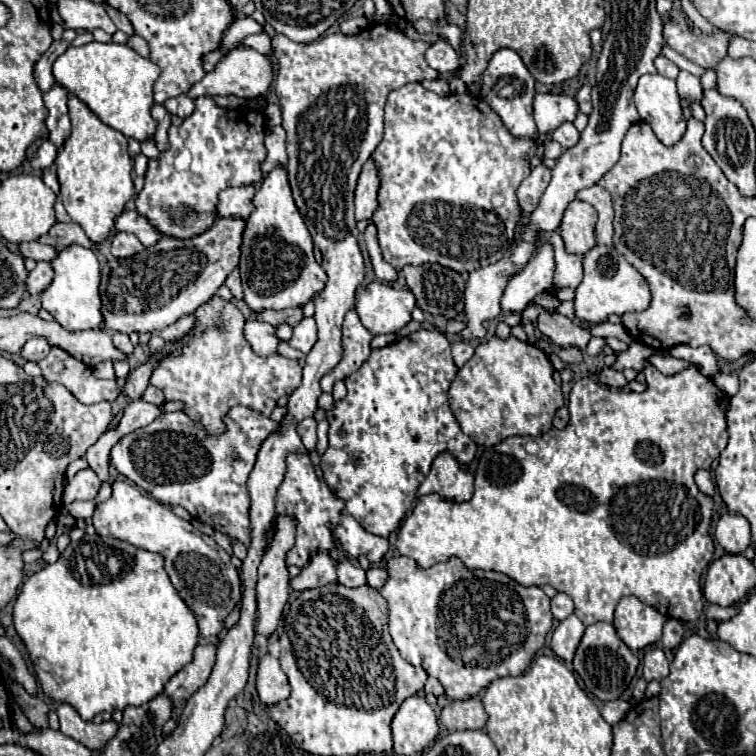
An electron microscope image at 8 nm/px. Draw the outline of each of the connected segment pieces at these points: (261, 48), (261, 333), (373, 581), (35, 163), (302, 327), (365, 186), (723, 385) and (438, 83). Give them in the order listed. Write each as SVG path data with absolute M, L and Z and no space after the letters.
M265 32L259 34L259 36L247 36L247 38L241 42L241 46L253 48L253 50L265 54L265 56L271 54L271 38L269 38Z
M247 320L243 332L245 332L247 342L251 344L251 348L259 356L271 356L271 354L277 352L279 338L275 336L275 326L263 324L263 322L257 322L257 320Z
M371 568L367 572L367 584L371 588L377 588L379 590L385 584L385 580L387 580L387 570L385 568Z
M43 140L43 142L41 142L41 146L37 148L35 156L31 158L31 166L33 166L33 168L37 168L37 170L49 168L49 166L53 164L55 156L57 156L57 146L55 146L53 142L49 142L49 140Z
M303 318L295 330L293 330L293 336L289 340L289 344L297 350L301 350L303 354L307 354L317 342L317 332L315 332L315 320L313 318Z
M367 160L355 190L355 218L357 220L371 220L371 216L379 208L379 200L377 200L379 188L381 188L379 168L373 160Z
M719 372L717 378L713 380L723 392L727 392L729 396L735 396L739 392L739 380L737 380L737 372Z
M443 79L423 80L421 84L425 89L435 92L439 96L447 96L451 93L448 81Z

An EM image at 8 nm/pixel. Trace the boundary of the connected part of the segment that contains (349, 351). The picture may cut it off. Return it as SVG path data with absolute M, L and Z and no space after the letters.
M349 310L345 314L345 322L343 322L343 350L345 350L345 354L343 354L343 360L335 366L335 370L329 376L323 376L323 380L321 380L323 392L331 392L335 380L347 378L351 372L355 372L369 358L371 340L373 340L373 334L361 324L357 312Z

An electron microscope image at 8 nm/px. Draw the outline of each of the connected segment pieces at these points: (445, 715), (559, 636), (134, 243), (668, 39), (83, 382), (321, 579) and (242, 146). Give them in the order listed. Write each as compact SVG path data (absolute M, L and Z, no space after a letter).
M479 698L469 700L453 700L449 702L439 716L439 722L449 730L483 730L487 722L487 714Z
M571 614L569 618L565 618L563 622L559 622L559 626L553 630L553 638L551 638L551 648L553 652L565 660L565 662L571 662L573 656L575 656L575 650L581 642L585 634L585 626L583 622Z
M117 232L111 242L111 254L115 258L127 258L127 256L133 256L135 252L143 252L143 250L145 250L145 246L139 242L139 238L129 232Z
M679 10L669 12L669 20L663 26L663 38L669 48L685 56L687 60L699 64L705 70L717 68L717 64L727 56L729 42L733 34L727 30L715 30L711 34L689 26L689 20Z
M51 348L49 356L43 358L39 362L41 366L41 372L43 372L43 378L49 380L49 382L59 382L63 384L81 404L97 404L97 402L115 402L115 398L119 396L119 386L115 380L99 380L91 374L91 368L87 364L83 364L81 360L75 360L71 354L63 352L61 348Z
M317 554L301 570L301 574L291 580L291 590L293 592L313 590L313 588L319 588L319 586L333 584L335 580L337 580L337 576L335 576L335 562L331 558L325 558L325 554Z
M197 98L195 112L181 126L169 128L169 150L159 160L149 160L145 186L135 198L137 212L147 216L159 232L175 238L191 238L211 228L217 220L215 200L229 186L249 186L263 180L259 164L265 158L263 146L265 116L251 110L225 110L213 98Z

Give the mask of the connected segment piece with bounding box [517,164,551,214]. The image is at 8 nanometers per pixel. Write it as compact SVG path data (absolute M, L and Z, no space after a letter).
M539 164L521 182L521 186L517 190L517 196L519 196L519 206L523 208L523 212L529 214L531 210L535 210L535 204L539 202L539 196L545 192L549 180L551 180L551 168L547 168L545 164Z

